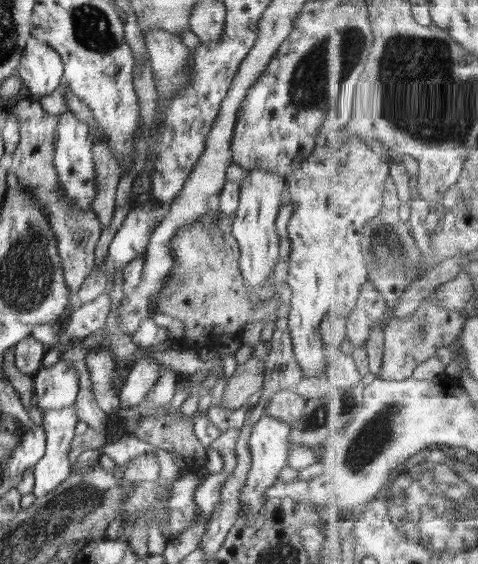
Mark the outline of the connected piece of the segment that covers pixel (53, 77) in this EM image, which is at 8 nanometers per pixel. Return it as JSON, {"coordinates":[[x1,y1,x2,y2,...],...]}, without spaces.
{"coordinates":[[31,35,24,46,16,73,32,96,42,99,61,85,63,63,52,46]]}

